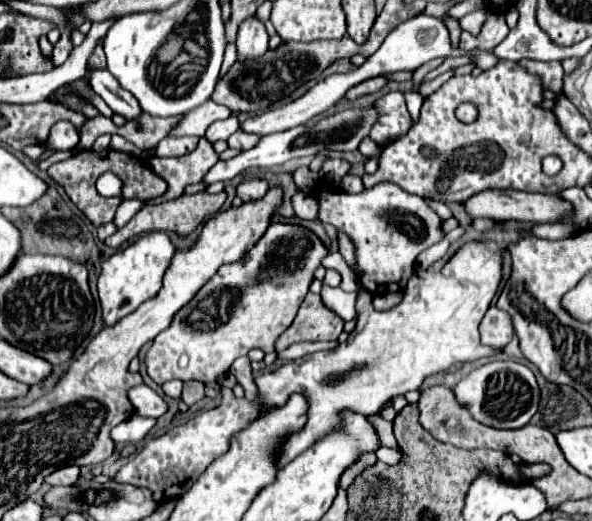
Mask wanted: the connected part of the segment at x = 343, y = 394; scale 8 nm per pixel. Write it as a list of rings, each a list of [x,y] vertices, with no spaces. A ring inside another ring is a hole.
[[[494,221],[492,229],[486,229],[482,233],[482,239],[478,241],[468,241],[464,243],[444,265],[444,269],[440,273],[430,273],[430,271],[416,271],[412,275],[412,279],[408,281],[408,287],[404,289],[404,301],[400,305],[396,305],[394,309],[388,311],[376,311],[372,307],[372,299],[368,297],[368,291],[360,291],[358,299],[356,299],[356,329],[348,335],[348,339],[344,343],[340,343],[336,349],[330,351],[320,351],[320,353],[312,353],[306,357],[300,357],[296,361],[290,361],[286,365],[282,365],[276,371],[270,373],[262,373],[256,377],[256,385],[258,385],[258,405],[262,407],[276,407],[276,405],[284,405],[288,401],[290,393],[304,393],[310,409],[308,409],[308,423],[306,427],[292,435],[290,439],[286,439],[284,449],[280,453],[280,467],[284,467],[288,461],[292,461],[298,453],[302,453],[304,449],[308,449],[318,437],[322,437],[326,431],[332,429],[332,425],[336,425],[338,421],[338,411],[340,409],[354,409],[358,413],[364,415],[372,415],[378,413],[380,407],[390,399],[396,397],[400,393],[408,393],[412,389],[420,389],[422,381],[430,375],[430,373],[440,373],[448,367],[452,367],[454,363],[462,363],[462,361],[476,361],[482,357],[494,357],[500,355],[502,351],[498,349],[488,349],[480,343],[480,333],[478,333],[478,325],[486,313],[486,309],[490,307],[498,285],[502,281],[502,259],[504,259],[504,251],[508,251],[508,247],[516,241],[520,241],[522,237],[532,233],[532,227],[536,223],[532,221]],[[356,363],[366,363],[366,369],[362,371],[354,371],[348,373]],[[332,373],[348,373],[340,383],[336,385],[324,385],[324,377],[332,375]]]

